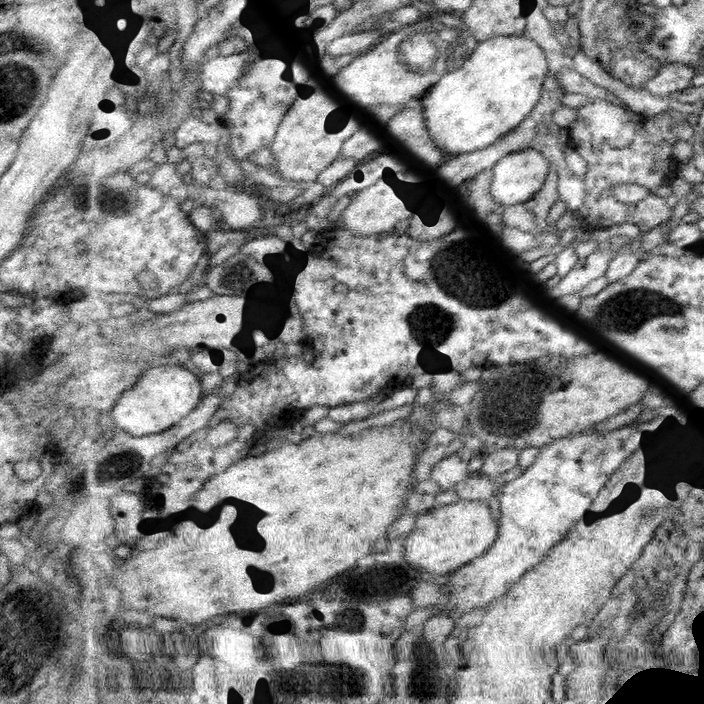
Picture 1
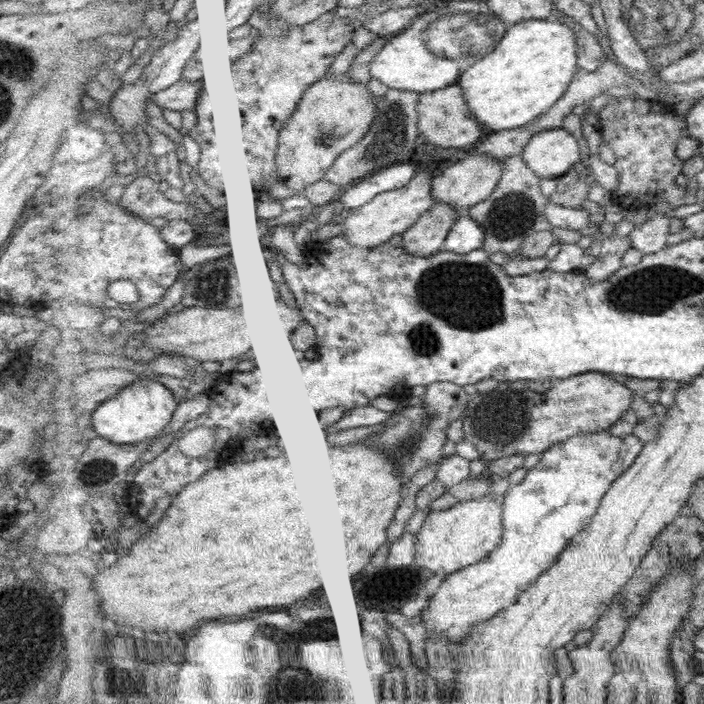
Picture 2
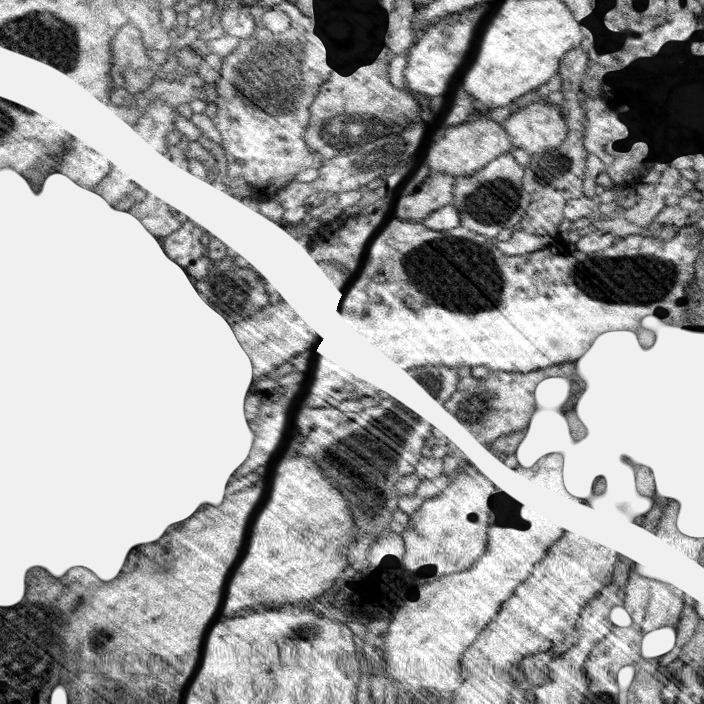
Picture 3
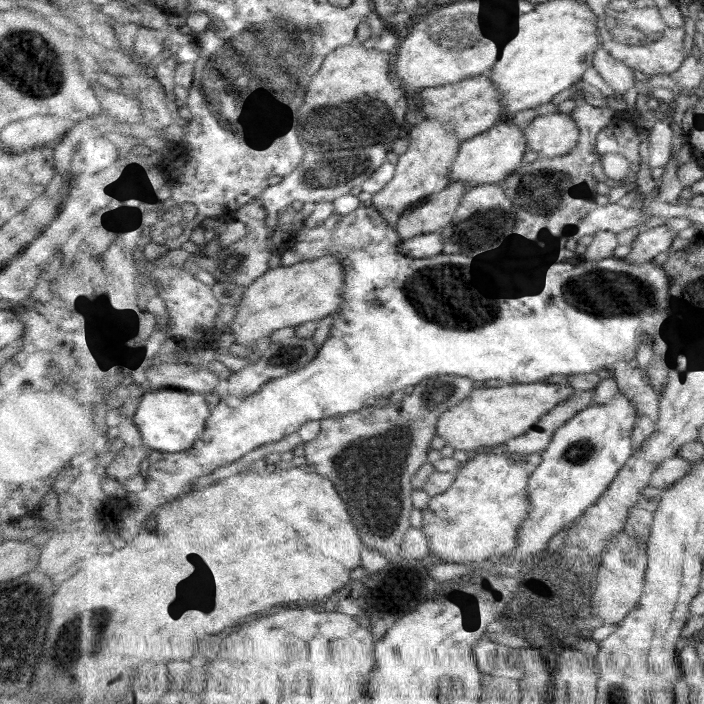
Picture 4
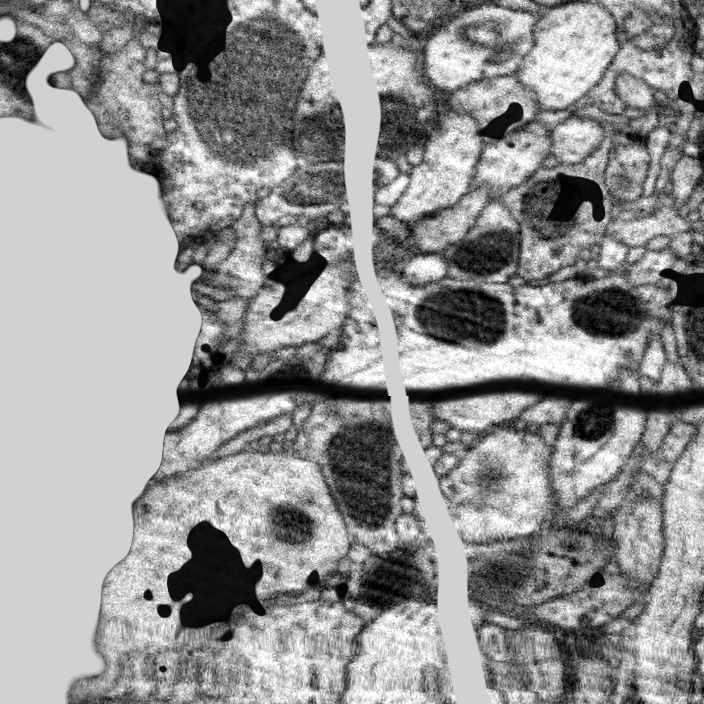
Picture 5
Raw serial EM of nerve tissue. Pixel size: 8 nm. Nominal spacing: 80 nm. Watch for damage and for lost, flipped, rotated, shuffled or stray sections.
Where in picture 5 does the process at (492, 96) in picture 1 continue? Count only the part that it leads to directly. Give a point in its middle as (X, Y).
(576, 43)

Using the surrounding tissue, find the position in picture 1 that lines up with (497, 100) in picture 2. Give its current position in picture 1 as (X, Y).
(470, 117)

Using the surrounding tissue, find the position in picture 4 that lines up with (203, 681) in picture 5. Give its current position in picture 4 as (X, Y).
(218, 690)

